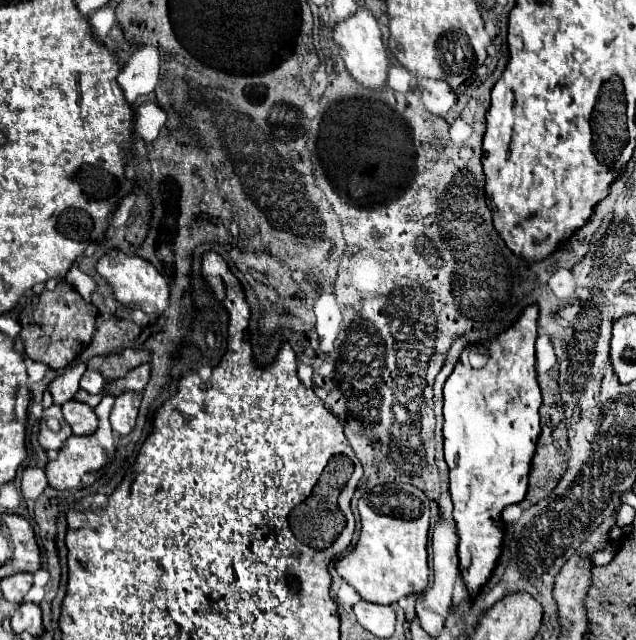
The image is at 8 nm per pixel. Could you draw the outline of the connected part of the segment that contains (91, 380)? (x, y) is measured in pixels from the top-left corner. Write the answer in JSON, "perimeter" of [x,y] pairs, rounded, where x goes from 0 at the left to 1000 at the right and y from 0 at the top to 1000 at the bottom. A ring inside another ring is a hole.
{"perimeter":[[[135,577],[135,583],[132,583],[129,592],[126,592],[126,605],[135,608],[142,617],[157,614],[160,605],[164,605],[164,589],[160,589],[160,583],[151,580],[151,577]]]}

